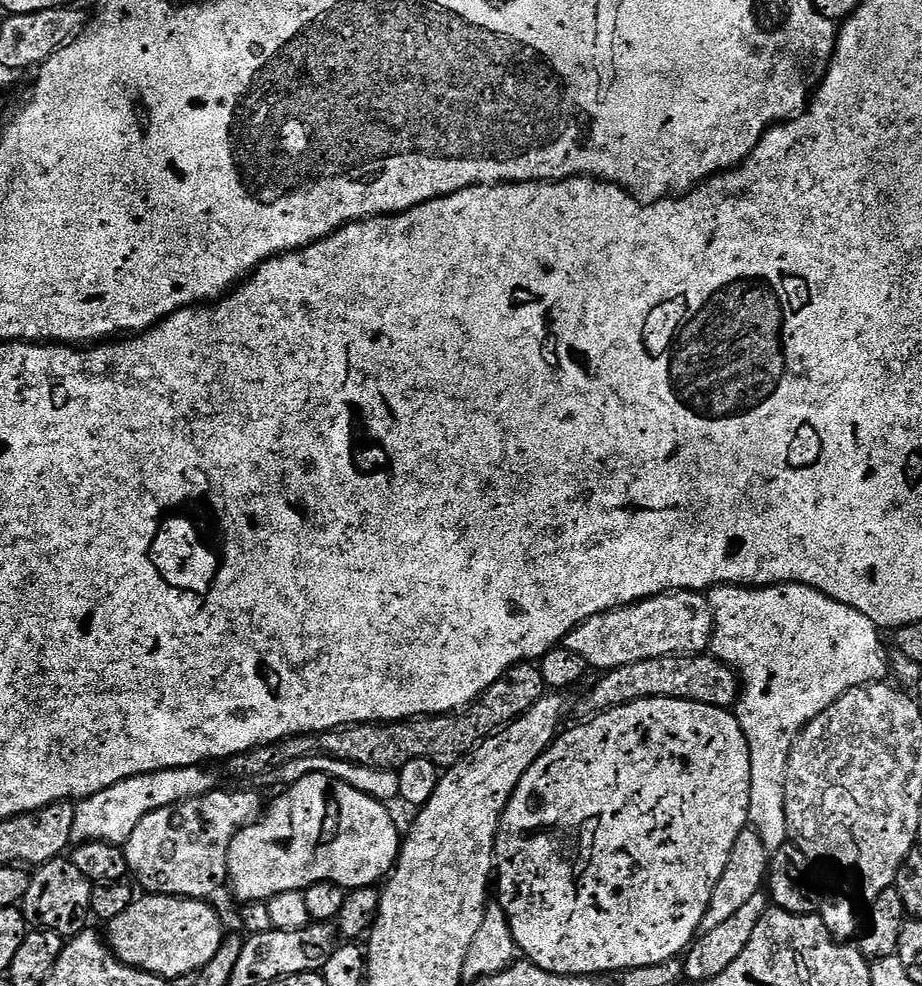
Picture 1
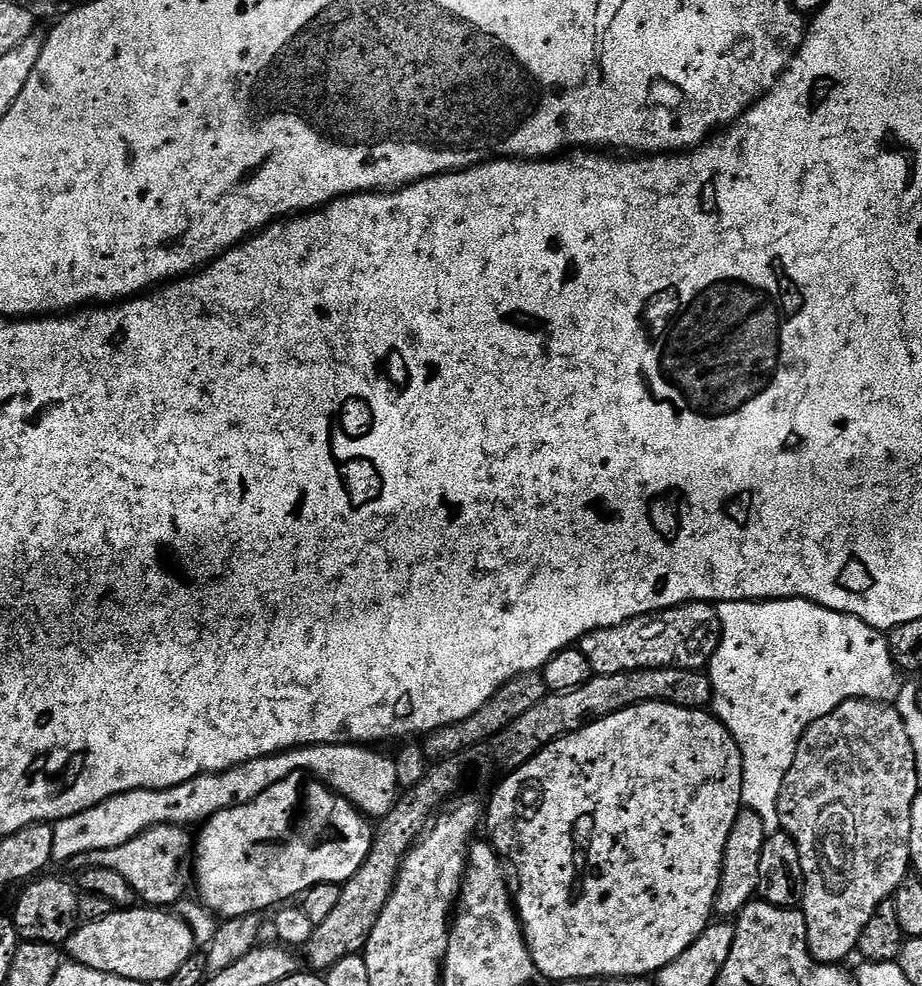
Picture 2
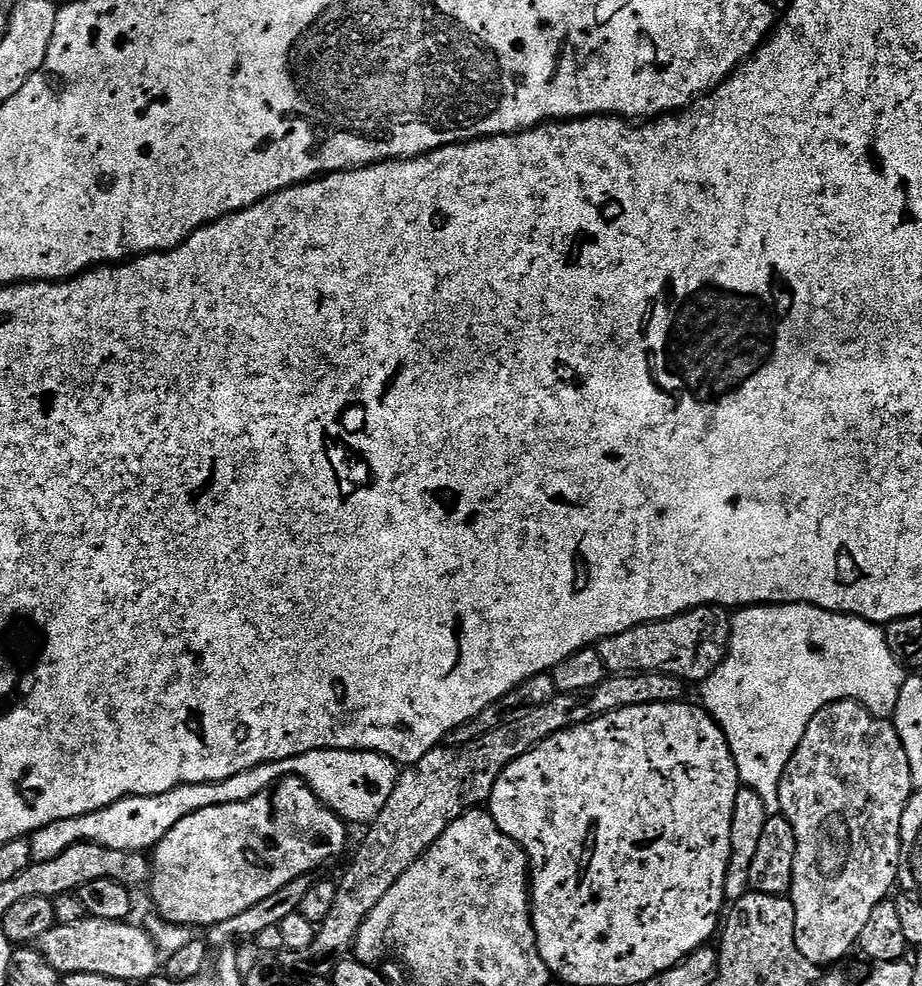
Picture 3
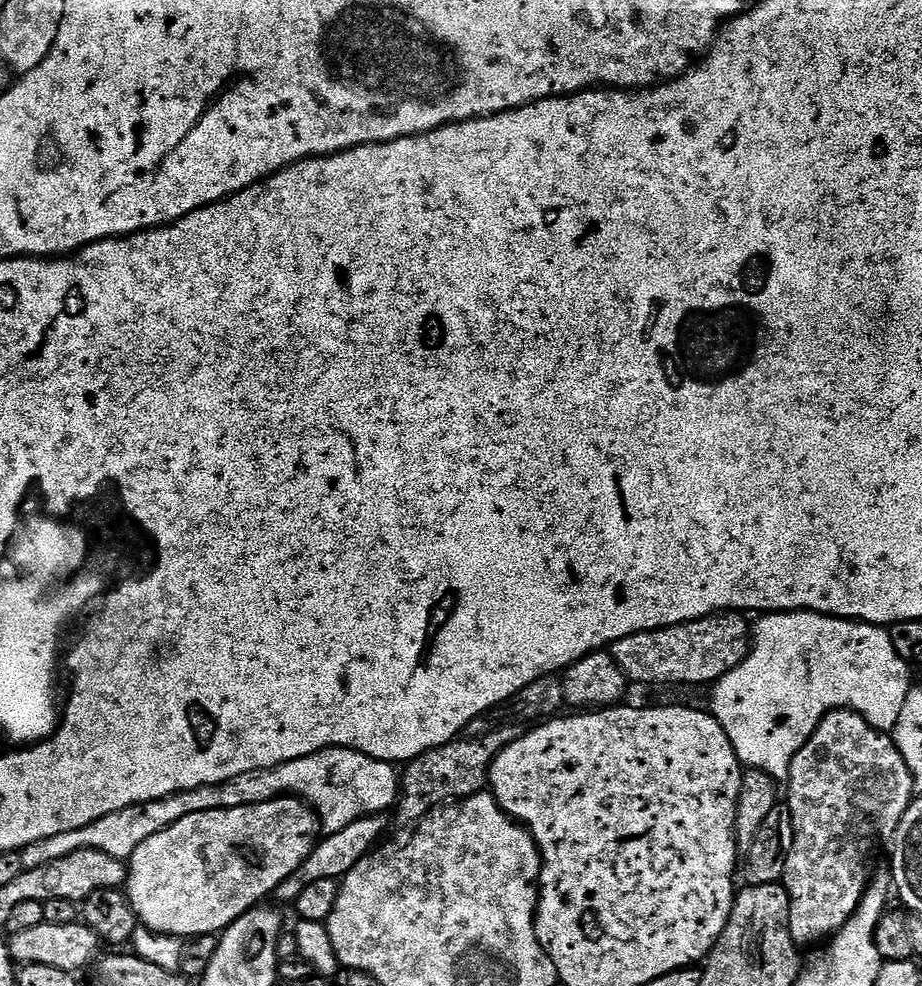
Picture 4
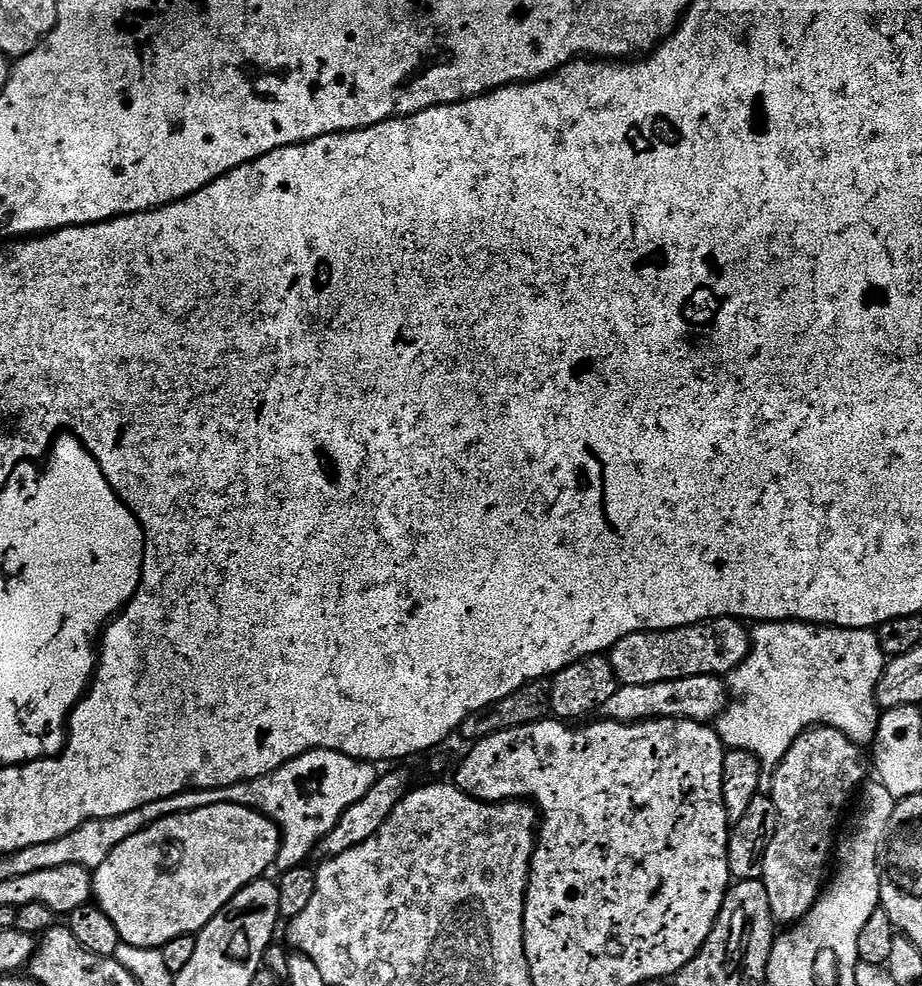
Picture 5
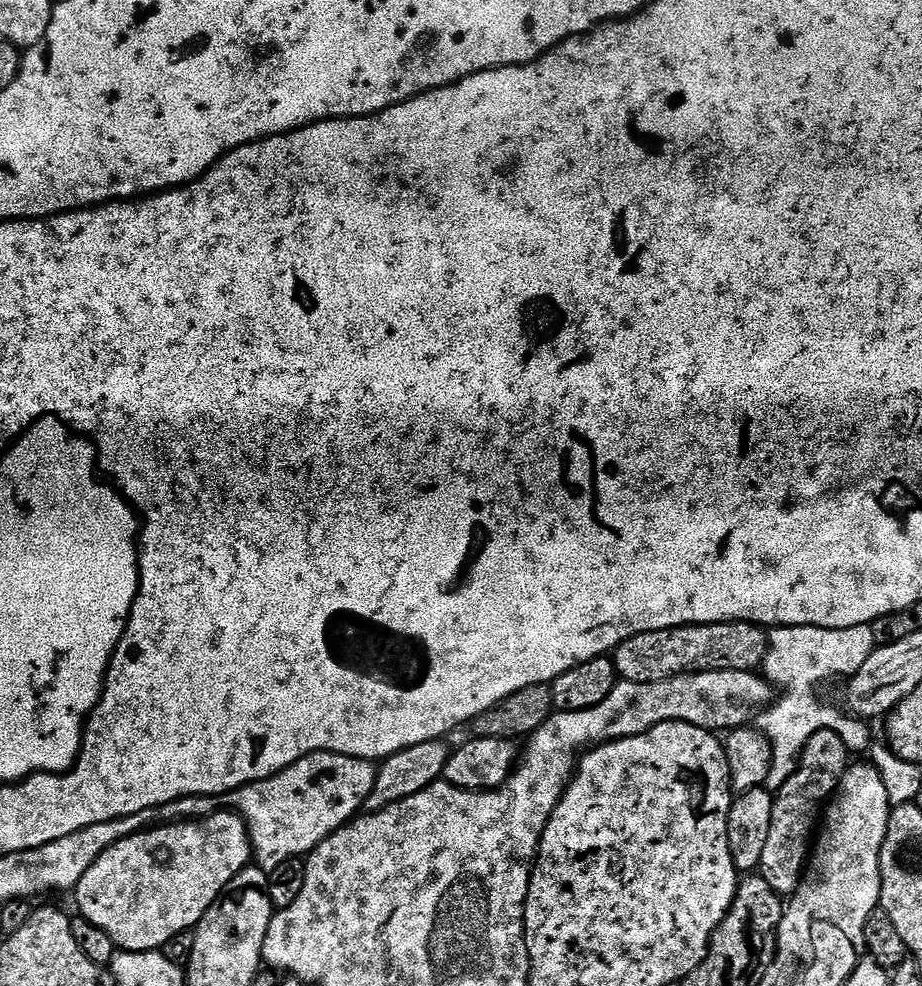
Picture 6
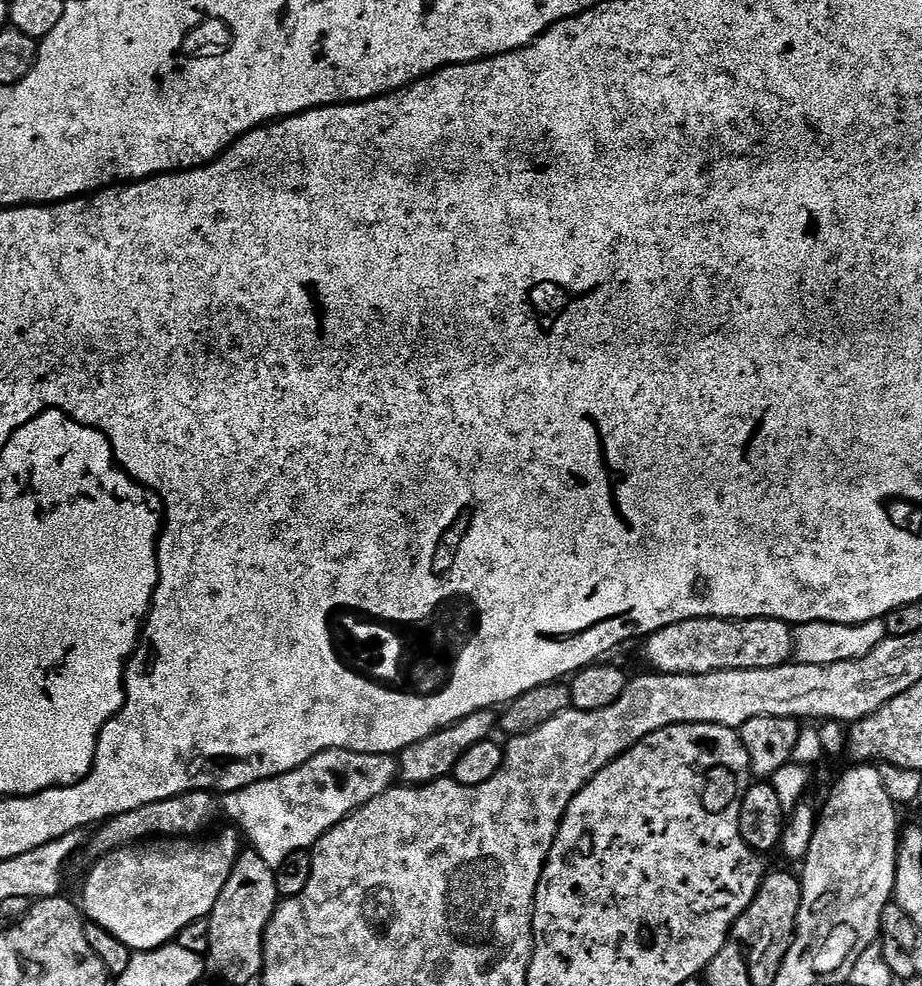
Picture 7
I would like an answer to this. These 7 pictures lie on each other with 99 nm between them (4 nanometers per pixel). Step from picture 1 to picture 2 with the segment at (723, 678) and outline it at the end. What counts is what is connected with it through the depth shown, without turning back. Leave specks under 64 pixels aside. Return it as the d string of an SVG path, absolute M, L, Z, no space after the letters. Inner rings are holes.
M639 668L622 674L593 675L578 690L548 692L522 718L518 718L505 732L500 732L490 741L492 756L481 751L480 764L488 768L492 760L505 764L505 769L520 768L527 760L534 759L546 746L564 736L582 730L595 720L604 720L610 714L632 708L636 704L662 702L683 708L707 709L712 702L712 684L703 671L695 668Z

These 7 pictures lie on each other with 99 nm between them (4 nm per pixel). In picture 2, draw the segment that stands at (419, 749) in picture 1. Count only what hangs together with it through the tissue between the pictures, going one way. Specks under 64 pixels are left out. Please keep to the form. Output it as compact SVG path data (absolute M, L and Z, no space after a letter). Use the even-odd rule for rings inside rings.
M539 675L515 676L512 680L507 680L482 707L474 710L470 718L462 718L458 722L442 726L423 737L422 751L429 761L439 762L449 760L451 756L457 756L463 752L479 749L493 740L498 733L505 732L518 718L522 718L522 714L538 706L538 702L545 694L544 682Z

